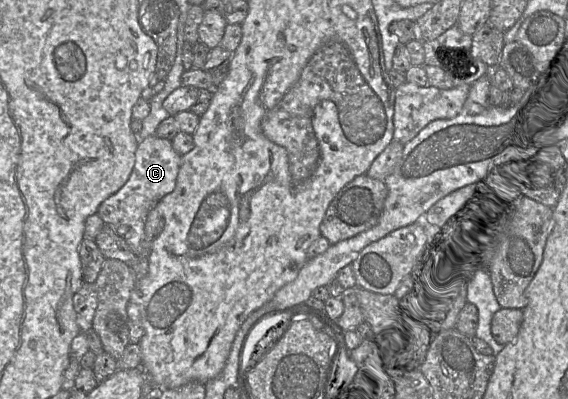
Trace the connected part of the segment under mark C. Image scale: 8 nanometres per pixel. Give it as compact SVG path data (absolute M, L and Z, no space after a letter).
M156 135L139 140L135 164L127 182L98 208L97 214L105 225L124 238L137 257L145 238L147 216L163 197L175 189L180 164L181 156L173 149L171 140Z

